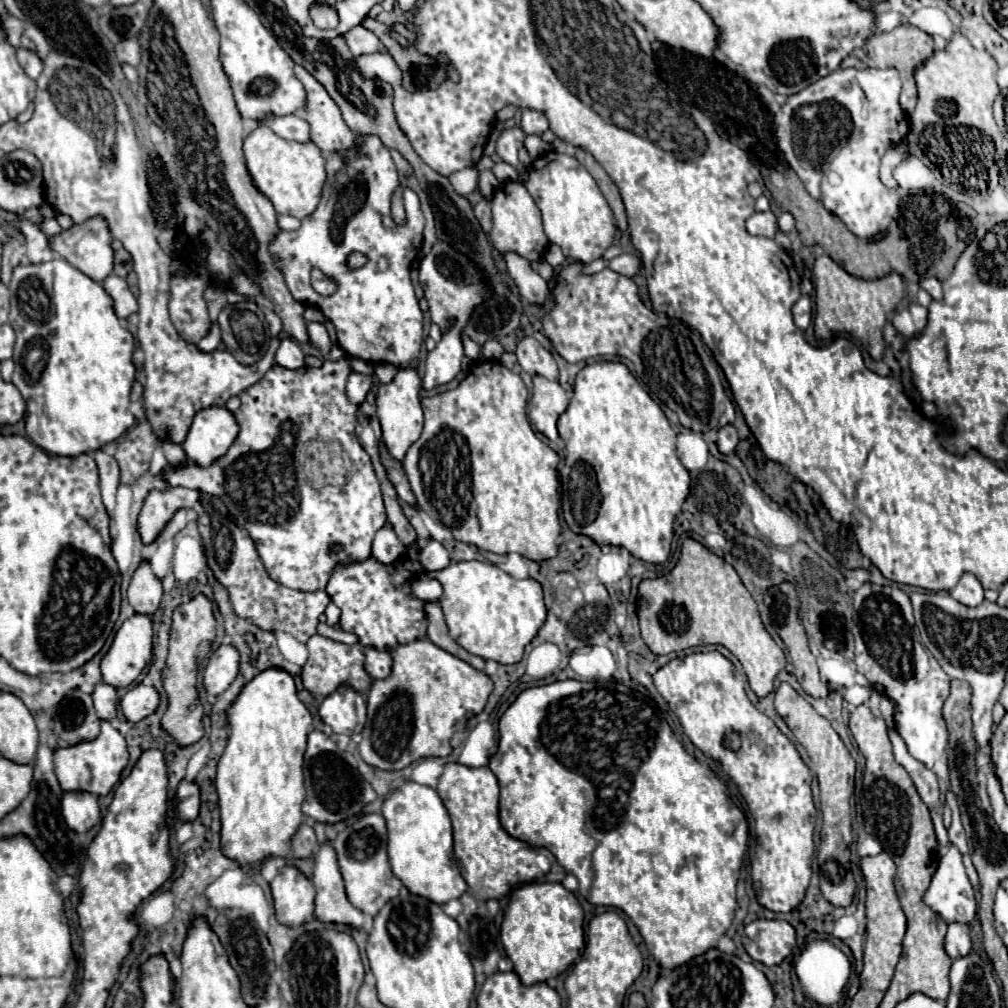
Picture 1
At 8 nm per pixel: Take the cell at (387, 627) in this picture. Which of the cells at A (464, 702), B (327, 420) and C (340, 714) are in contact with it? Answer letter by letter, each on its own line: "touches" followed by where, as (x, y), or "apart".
A: touches (407, 642)
B: touches (344, 566)
C: apart

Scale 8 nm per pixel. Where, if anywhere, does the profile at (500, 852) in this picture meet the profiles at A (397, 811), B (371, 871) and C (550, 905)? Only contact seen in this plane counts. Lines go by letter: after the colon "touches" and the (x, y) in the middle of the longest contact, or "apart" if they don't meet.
A: touches (453, 838)
B: apart
C: touches (522, 884)

